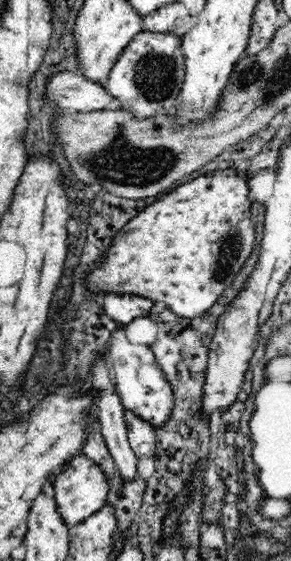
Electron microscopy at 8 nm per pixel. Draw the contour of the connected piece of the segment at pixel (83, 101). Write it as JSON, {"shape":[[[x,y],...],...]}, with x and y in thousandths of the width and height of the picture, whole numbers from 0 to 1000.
{"shape":[[[213,127],[168,137],[158,173],[210,198],[278,201],[361,196],[388,180],[368,157],[299,146],[268,127]]]}

